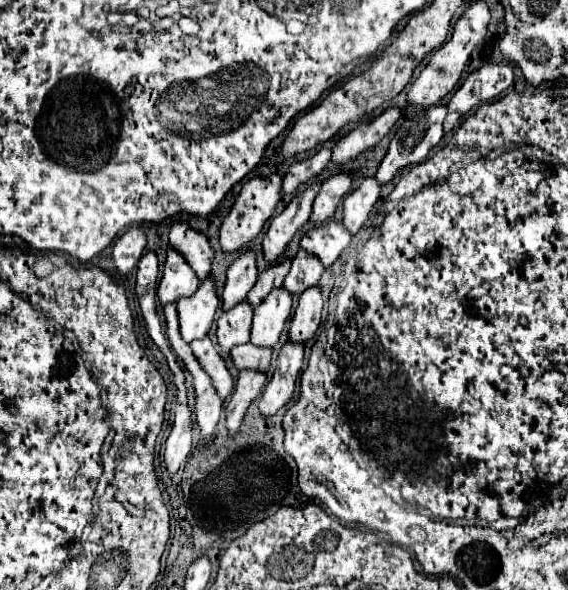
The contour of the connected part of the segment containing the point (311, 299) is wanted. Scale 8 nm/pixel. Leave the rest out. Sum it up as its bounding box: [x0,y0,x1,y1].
[290,285,322,343]

